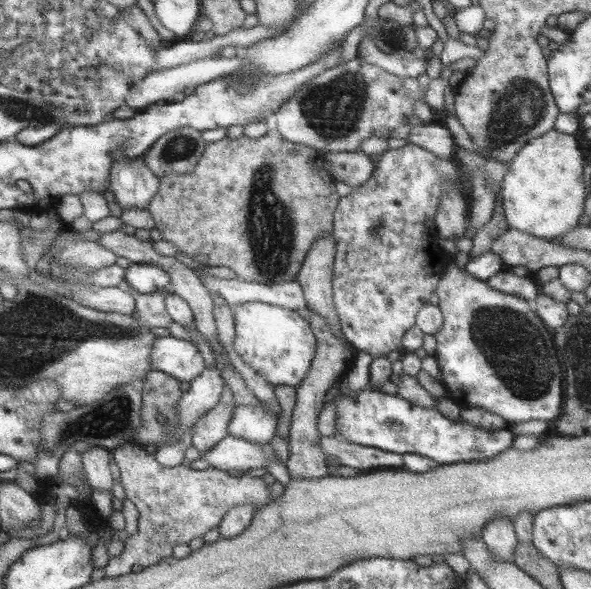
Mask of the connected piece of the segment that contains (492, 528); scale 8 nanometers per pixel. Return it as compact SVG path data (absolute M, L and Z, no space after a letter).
M499 516L486 522L481 530L480 539L495 558L511 561L513 550L517 545L512 520Z

